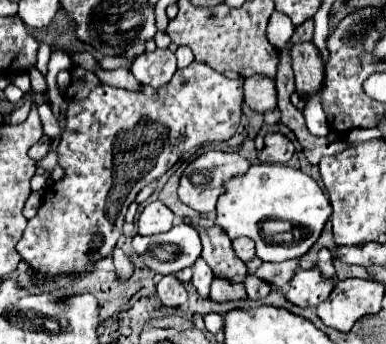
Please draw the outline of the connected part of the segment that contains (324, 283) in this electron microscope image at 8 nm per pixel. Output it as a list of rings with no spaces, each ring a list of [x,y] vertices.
[[[301,269],[287,291],[287,299],[299,307],[315,307],[327,299],[327,295],[337,285],[337,279],[323,279],[319,269]]]

